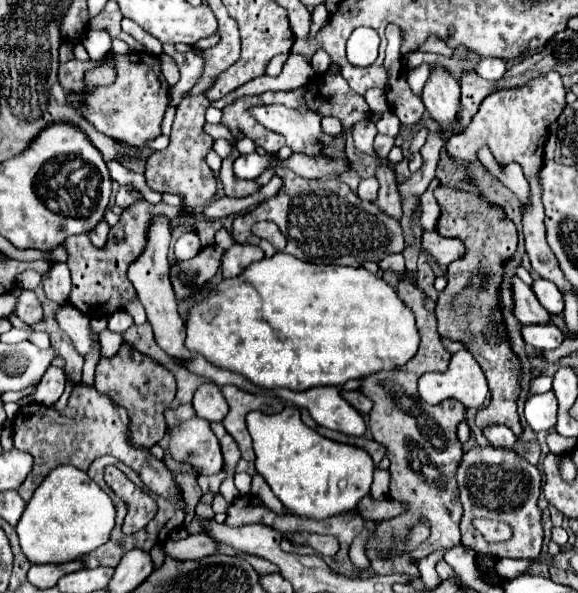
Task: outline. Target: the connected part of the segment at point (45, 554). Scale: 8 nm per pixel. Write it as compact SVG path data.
M74 466L54 468L36 488L16 526L20 548L32 564L64 564L102 546L114 528L116 506L112 498Z

